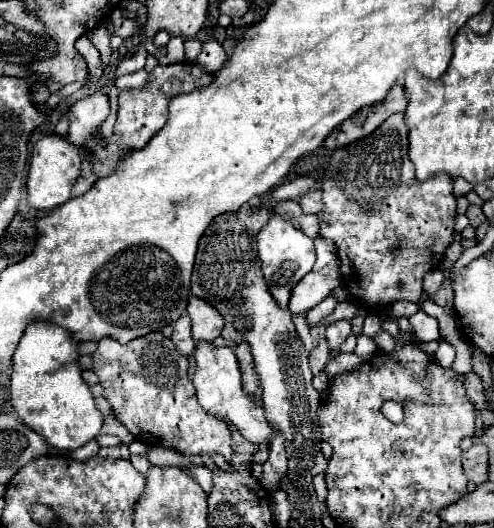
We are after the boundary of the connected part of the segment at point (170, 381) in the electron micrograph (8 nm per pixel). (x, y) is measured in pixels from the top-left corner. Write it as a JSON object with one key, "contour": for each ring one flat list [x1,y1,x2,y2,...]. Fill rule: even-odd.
{"contour":[[161,332,139,336,127,344,119,344,111,338,103,338,91,358,93,358,93,372,97,374,99,384,105,390,103,396,111,404,117,420,125,424,125,428,135,436,135,440,147,446,153,444,163,448,175,448,187,456,219,452,225,456,227,462,231,460,231,432,221,418,211,418,211,414,207,414,199,406,195,398,195,388,187,374,189,362,177,352,171,338,165,338]]}

